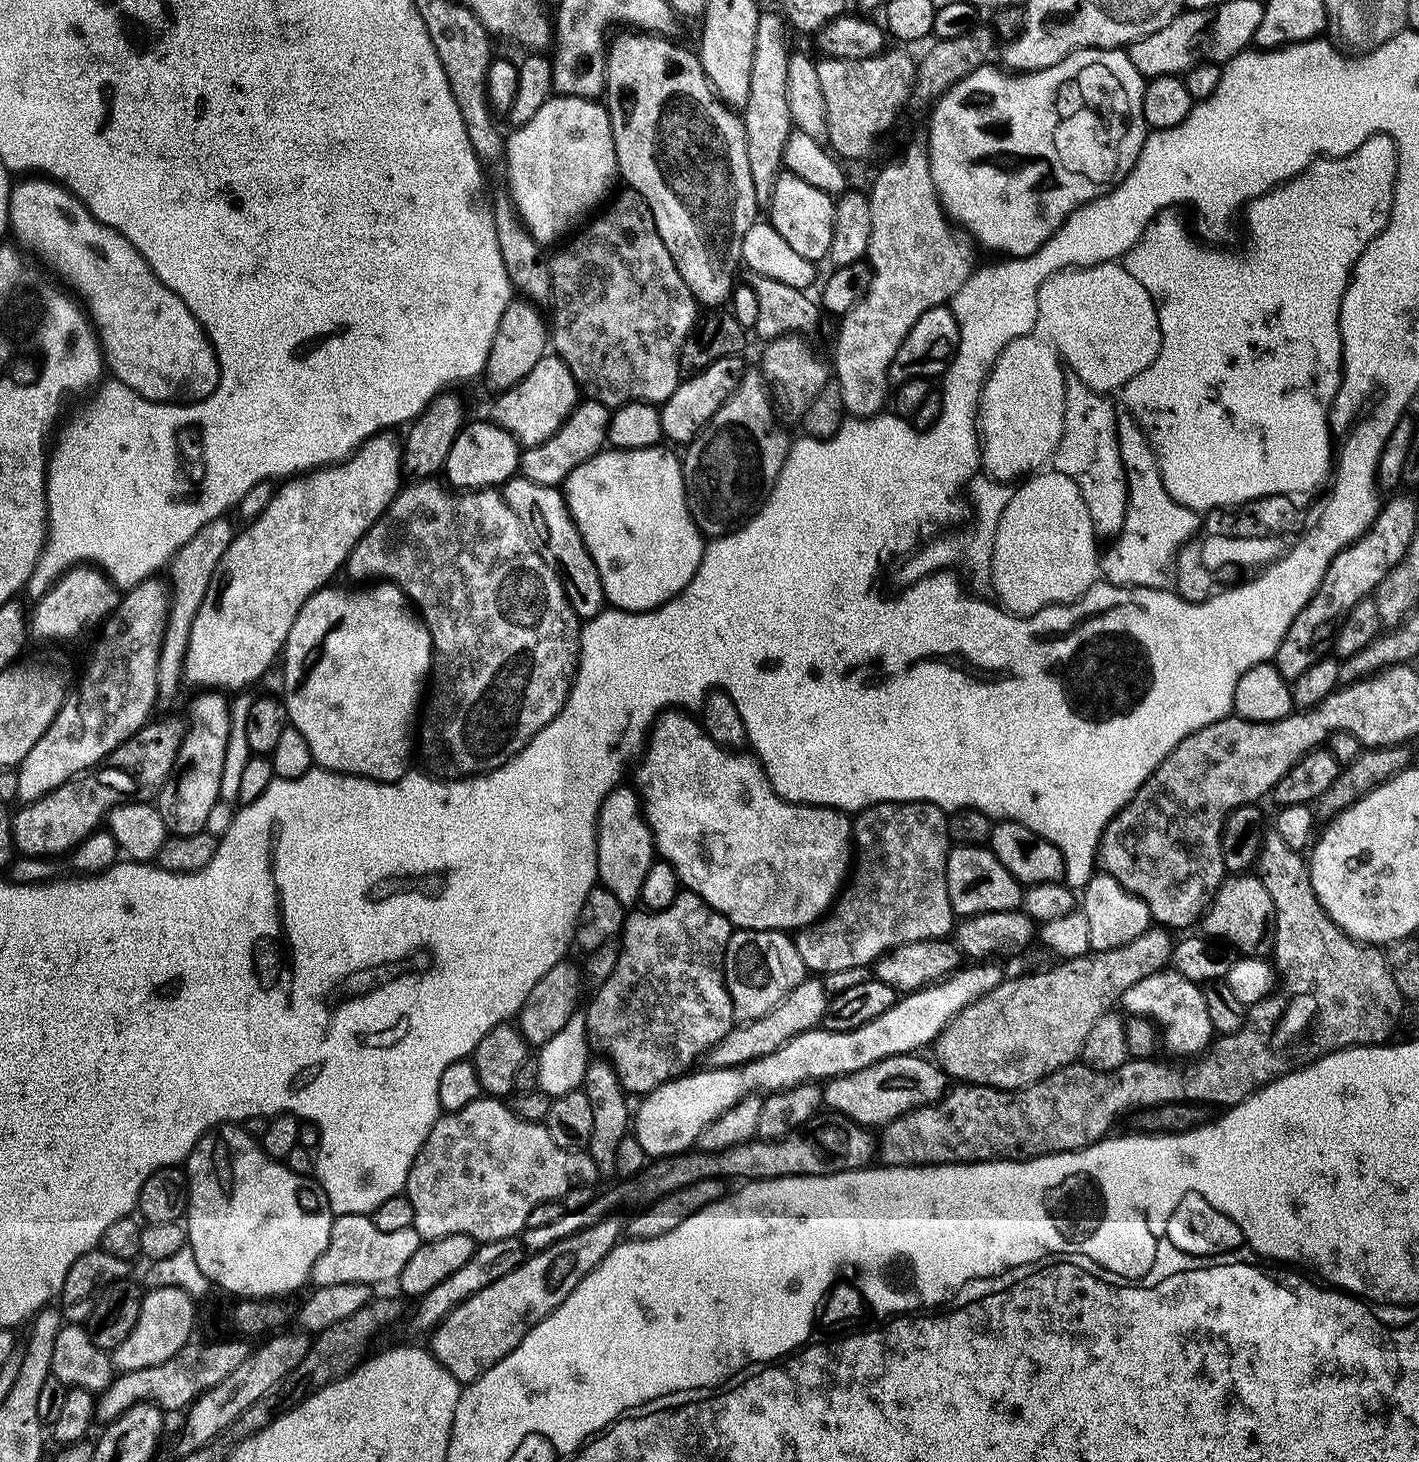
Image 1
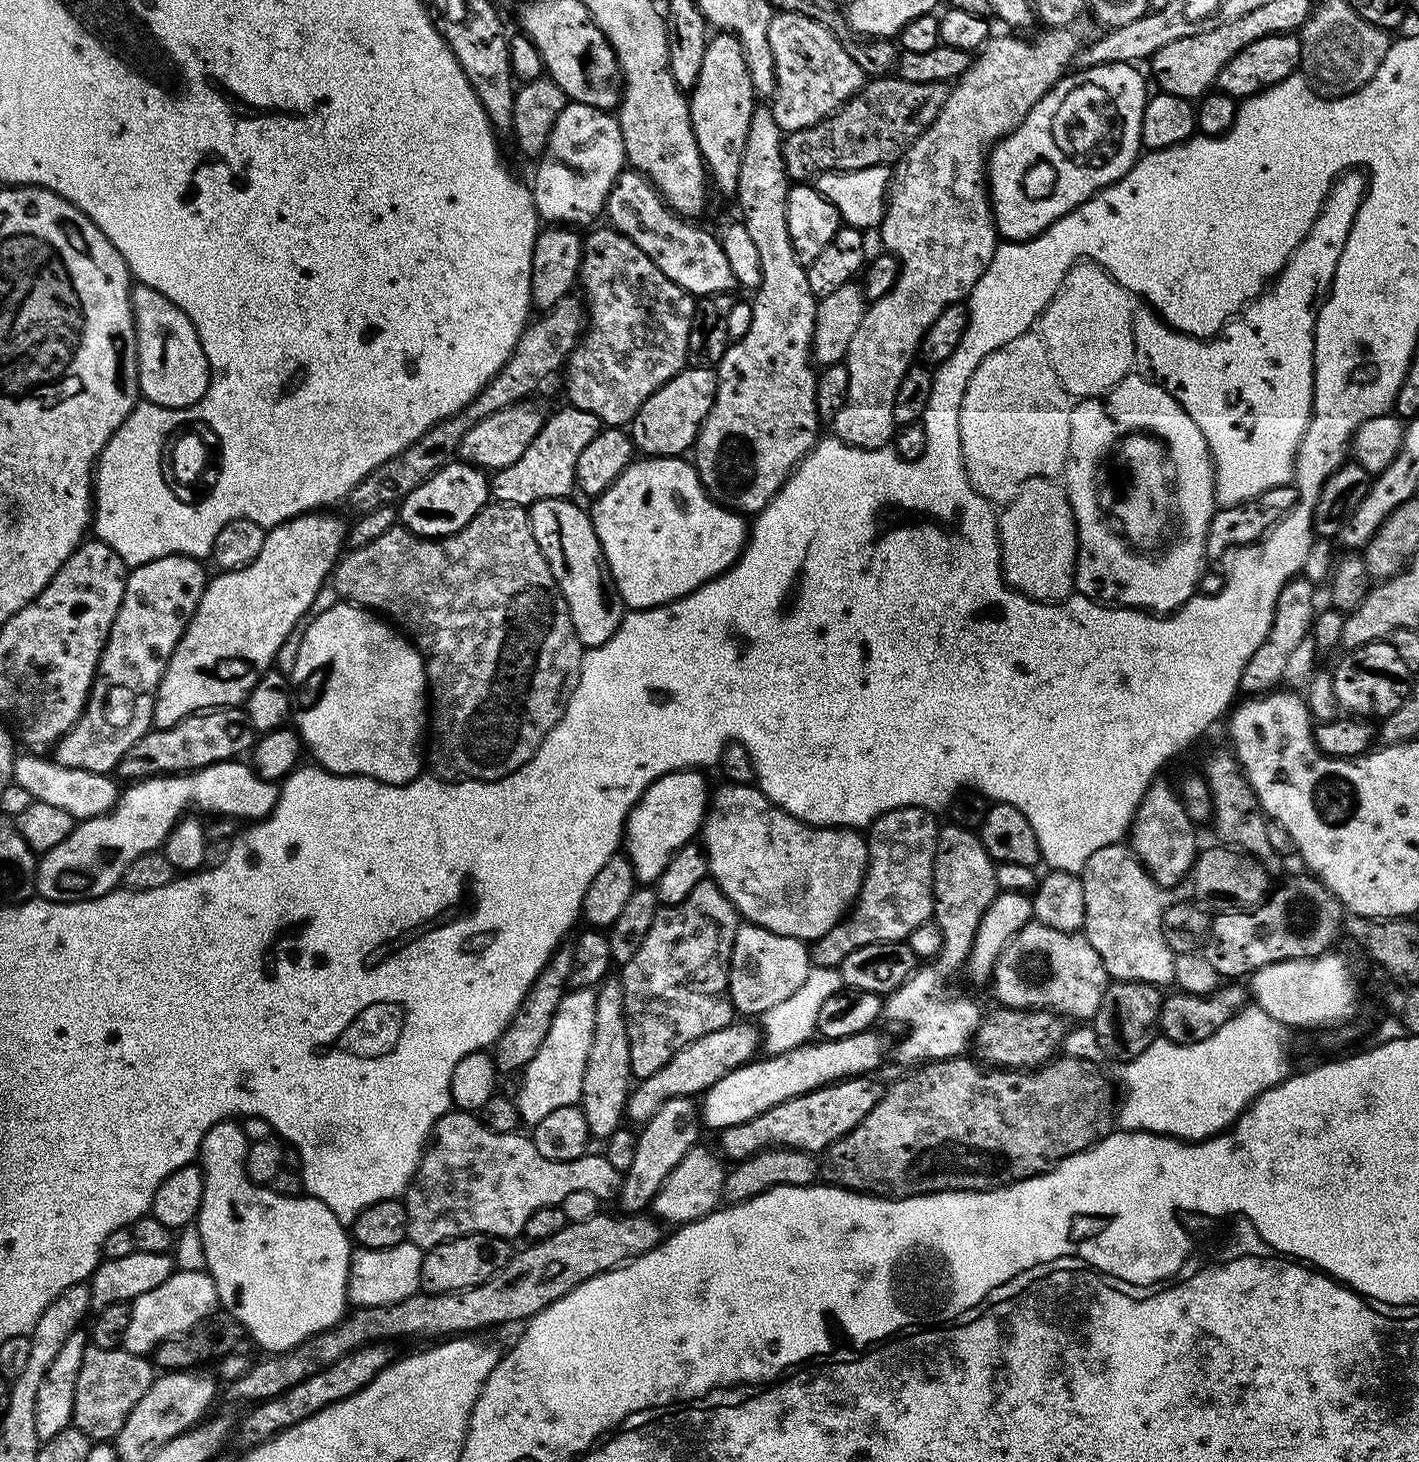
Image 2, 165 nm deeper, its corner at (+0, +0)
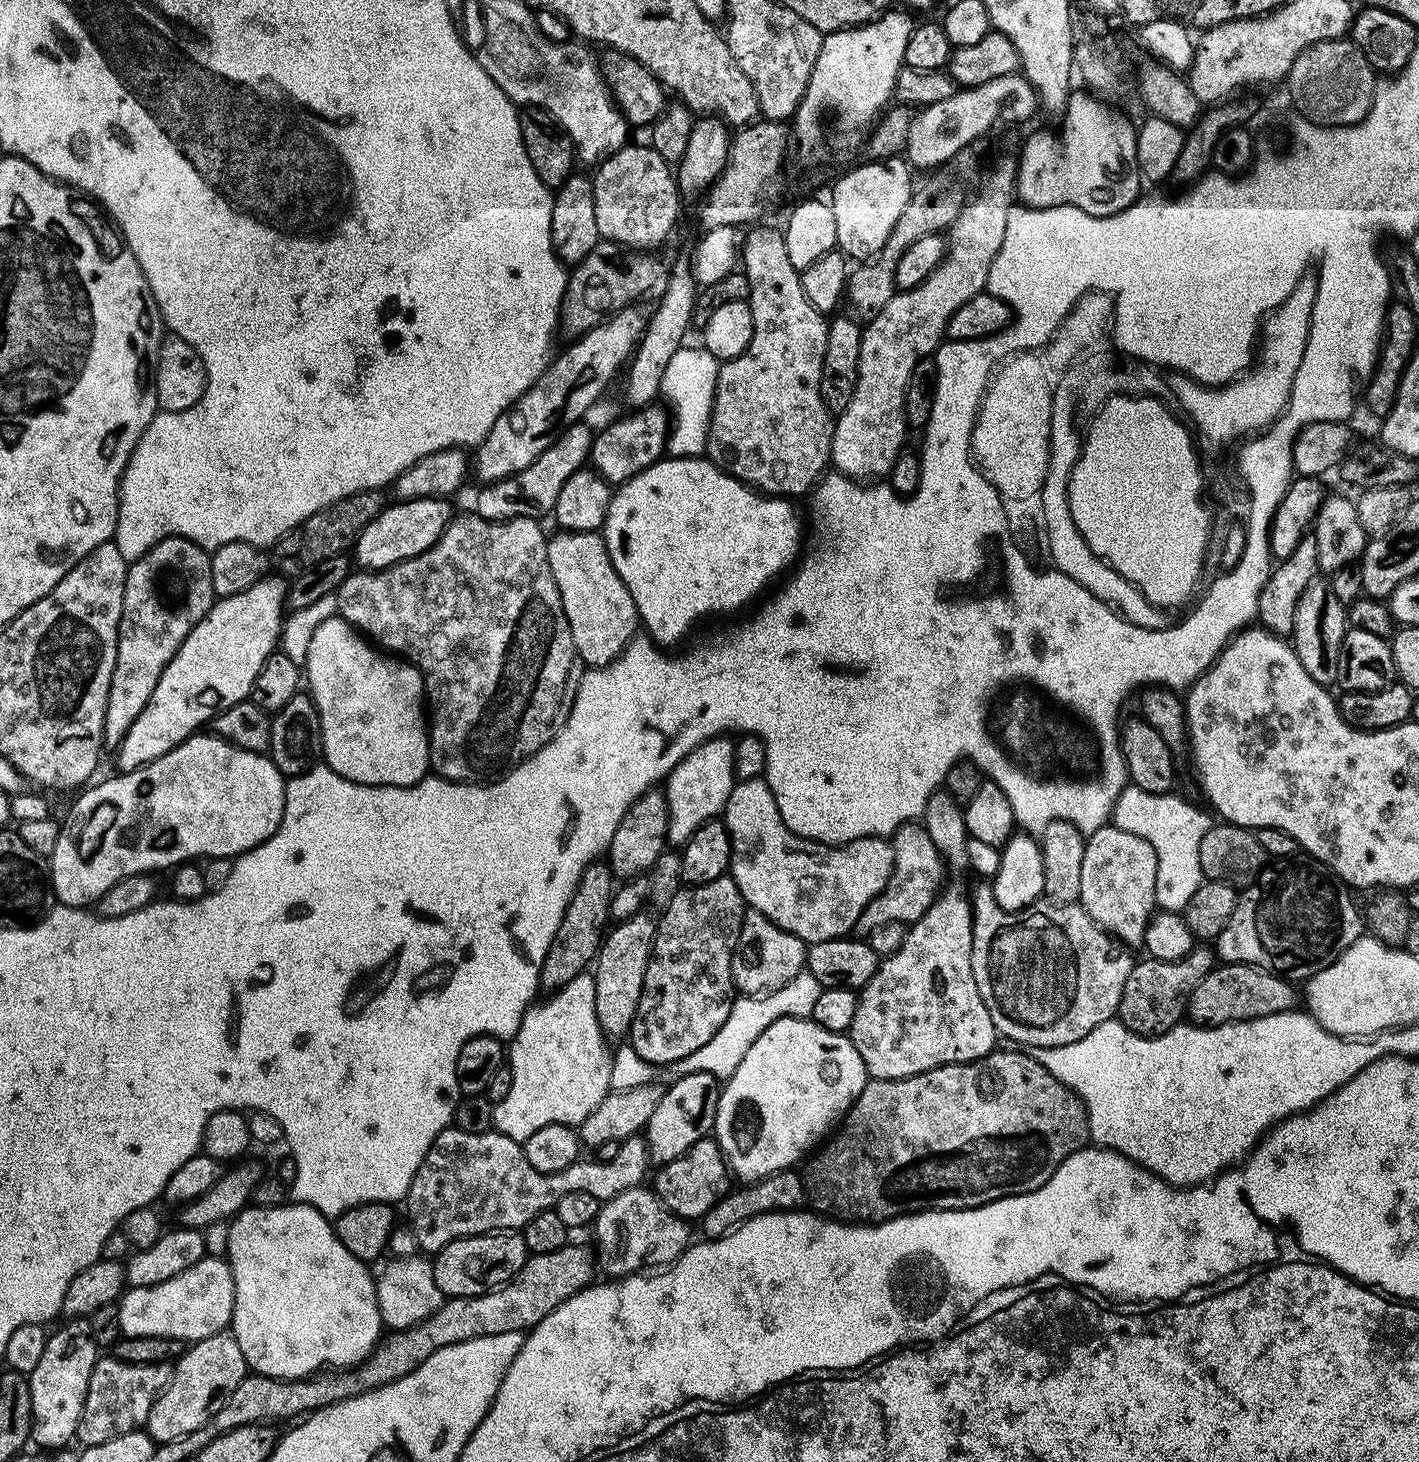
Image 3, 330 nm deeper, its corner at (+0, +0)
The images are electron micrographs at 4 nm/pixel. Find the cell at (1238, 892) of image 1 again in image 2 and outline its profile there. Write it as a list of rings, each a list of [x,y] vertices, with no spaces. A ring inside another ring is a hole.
[[[1227,846],[1208,848],[1199,853],[1192,865],[1190,884],[1201,905],[1213,904],[1216,912],[1246,912],[1264,903],[1269,895],[1268,872],[1263,863],[1247,852]]]

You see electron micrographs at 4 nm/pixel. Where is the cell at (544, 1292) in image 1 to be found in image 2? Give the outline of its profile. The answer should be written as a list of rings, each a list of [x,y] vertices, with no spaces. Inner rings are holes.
[[[683,1096],[670,1098],[643,1125],[638,1132],[638,1151],[630,1170],[622,1174],[618,1204],[628,1214],[640,1214],[651,1205],[652,1199],[658,1194],[662,1182],[682,1162],[682,1158],[697,1143],[696,1124],[698,1128],[698,1104],[695,1099]]]

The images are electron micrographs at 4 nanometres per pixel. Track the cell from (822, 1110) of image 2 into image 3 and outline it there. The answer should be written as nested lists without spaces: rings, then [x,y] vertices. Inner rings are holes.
[[[711,1135],[703,1136],[686,1154],[657,1167],[654,1191],[664,1206],[685,1222],[699,1221],[730,1191],[730,1169],[720,1144]]]

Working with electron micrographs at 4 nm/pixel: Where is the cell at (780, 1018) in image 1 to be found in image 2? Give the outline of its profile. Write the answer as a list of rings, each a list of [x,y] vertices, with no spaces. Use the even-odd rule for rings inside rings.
[[[733,1022],[722,1030],[714,1030],[714,1034],[702,1034],[702,1038],[694,1038],[694,1042],[682,1046],[682,1050],[678,1050],[674,1058],[670,1058],[670,1062],[662,1066],[662,1070],[657,1070],[655,1074],[650,1074],[650,1078],[639,1081],[628,1094],[627,1119],[647,1122],[670,1098],[699,1097],[710,1086],[714,1086],[718,1078],[749,1063],[761,1049],[762,1032],[757,1025],[756,1028],[752,1025],[755,1023],[744,1023],[748,1024]]]

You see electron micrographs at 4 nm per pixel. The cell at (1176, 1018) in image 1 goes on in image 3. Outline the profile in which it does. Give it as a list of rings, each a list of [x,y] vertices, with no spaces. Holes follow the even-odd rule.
[[[1105,826],[1084,841],[1082,890],[1078,903],[1099,928],[1119,943],[1143,945],[1148,924],[1157,911],[1154,894],[1157,874],[1158,858],[1154,846],[1150,846],[1146,838]]]

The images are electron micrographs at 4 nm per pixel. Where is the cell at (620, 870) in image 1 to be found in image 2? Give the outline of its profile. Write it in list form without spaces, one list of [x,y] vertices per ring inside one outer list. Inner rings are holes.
[[[700,770],[667,772],[655,780],[629,810],[628,821],[624,824],[622,852],[632,864],[641,885],[655,885],[662,870],[666,870],[666,862],[670,862],[676,851],[695,837],[692,836],[695,832],[697,835],[701,831],[710,803],[710,787],[704,781],[704,774]]]

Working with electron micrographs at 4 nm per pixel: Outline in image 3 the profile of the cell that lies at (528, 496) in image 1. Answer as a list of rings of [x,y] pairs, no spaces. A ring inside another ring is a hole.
[[[560,530],[557,531],[557,533],[558,534],[556,537],[553,535],[548,541],[548,561],[550,562],[550,570],[554,574],[554,582],[558,586],[558,594],[562,598],[562,606],[564,607],[564,613],[566,614],[566,622],[570,622],[570,634],[574,638],[574,646],[576,647],[576,652],[578,655],[580,655],[581,661],[583,661],[583,663],[587,665],[589,669],[604,668],[608,664],[613,664],[613,662],[616,661],[621,654],[623,654],[625,646],[628,645],[633,636],[637,635],[638,617],[636,615],[636,603],[634,602],[634,598],[630,598],[630,590],[626,590],[626,586],[622,582],[622,578],[618,574],[618,570],[614,570],[614,562],[611,560],[611,558],[608,557],[608,547],[604,544],[604,537],[600,532],[565,532],[563,530]]]

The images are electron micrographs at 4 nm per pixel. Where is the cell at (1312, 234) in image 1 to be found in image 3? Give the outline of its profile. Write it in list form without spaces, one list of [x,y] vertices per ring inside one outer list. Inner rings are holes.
[[[1306,274],[1299,280],[1294,291],[1263,323],[1258,359],[1254,367],[1229,384],[1205,386],[1179,374],[1169,379],[1169,387],[1176,395],[1178,404],[1188,411],[1196,432],[1205,441],[1213,440],[1216,444],[1228,444],[1231,440],[1243,441],[1249,434],[1267,429],[1284,413],[1292,397],[1296,371],[1310,339],[1312,311],[1318,306],[1317,291],[1318,285],[1312,274]]]

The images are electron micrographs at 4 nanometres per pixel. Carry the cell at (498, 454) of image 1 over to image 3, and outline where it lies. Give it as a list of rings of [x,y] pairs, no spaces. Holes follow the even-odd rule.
[[[438,497],[389,503],[383,512],[379,512],[360,531],[360,537],[354,545],[355,563],[364,570],[389,568],[398,562],[409,560],[426,550],[430,550],[430,546],[434,546],[434,542],[438,542],[438,538],[454,518],[454,511],[452,512],[448,503],[447,499]]]

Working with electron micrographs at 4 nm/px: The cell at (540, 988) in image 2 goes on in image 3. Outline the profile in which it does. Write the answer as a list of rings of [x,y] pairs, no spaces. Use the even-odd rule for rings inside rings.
[[[593,862],[584,867],[578,886],[566,906],[566,914],[562,914],[562,922],[558,922],[554,942],[550,942],[550,950],[546,950],[546,958],[542,962],[540,988],[546,990],[545,993],[551,994],[566,986],[595,961],[600,942],[610,924],[608,911],[613,891],[614,877],[608,863]]]

